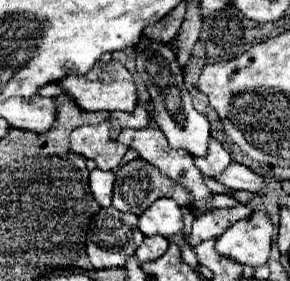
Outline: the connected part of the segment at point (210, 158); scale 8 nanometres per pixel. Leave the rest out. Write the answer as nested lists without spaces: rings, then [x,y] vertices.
[[[213,137],[209,141],[207,155],[205,157],[193,157],[193,159],[195,159],[197,167],[201,169],[201,173],[207,175],[207,177],[211,177],[211,179],[215,179],[217,175],[221,175],[231,165],[229,151],[225,151],[225,147],[219,141],[215,141]]]

